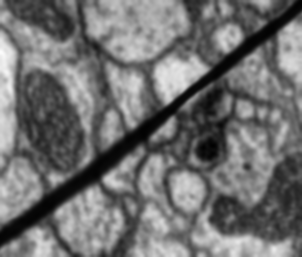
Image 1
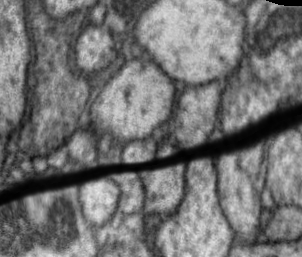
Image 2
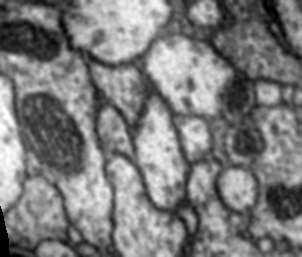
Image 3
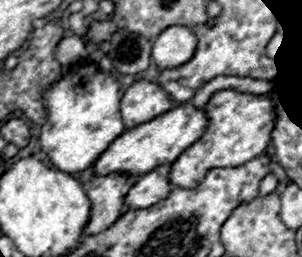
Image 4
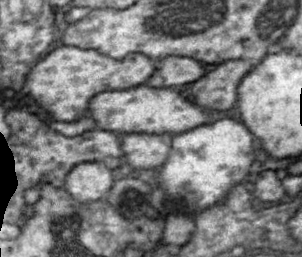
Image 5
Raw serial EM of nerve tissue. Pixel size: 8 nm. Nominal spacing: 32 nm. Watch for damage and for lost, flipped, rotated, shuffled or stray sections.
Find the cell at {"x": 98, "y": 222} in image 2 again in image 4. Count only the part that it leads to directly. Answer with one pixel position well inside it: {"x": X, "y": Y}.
{"x": 172, "y": 46}

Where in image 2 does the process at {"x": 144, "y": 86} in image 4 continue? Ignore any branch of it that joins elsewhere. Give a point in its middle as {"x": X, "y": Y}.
{"x": 136, "y": 157}

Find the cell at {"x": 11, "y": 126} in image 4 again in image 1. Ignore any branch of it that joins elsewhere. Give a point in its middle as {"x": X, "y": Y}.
{"x": 230, "y": 40}

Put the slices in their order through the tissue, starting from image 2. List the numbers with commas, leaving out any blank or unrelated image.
2, 1, 3, 5, 4

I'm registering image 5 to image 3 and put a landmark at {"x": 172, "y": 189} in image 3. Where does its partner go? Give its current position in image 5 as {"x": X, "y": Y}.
{"x": 104, "y": 116}

